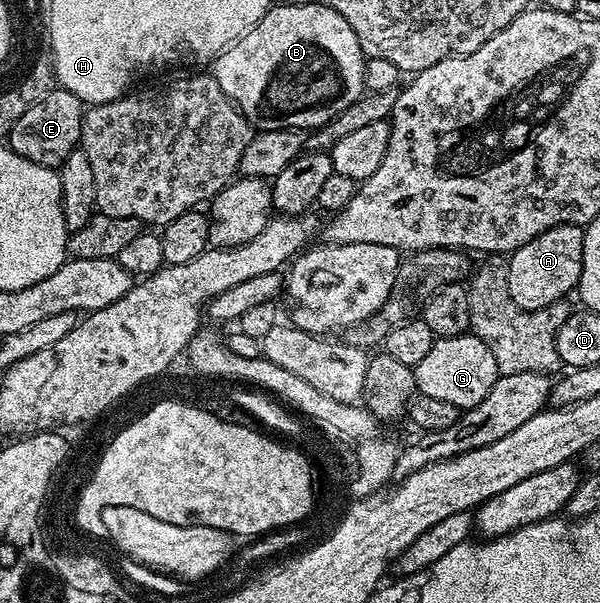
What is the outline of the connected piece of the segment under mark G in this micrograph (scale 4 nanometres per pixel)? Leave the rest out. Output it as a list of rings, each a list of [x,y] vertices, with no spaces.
[[[471,331],[453,337],[437,337],[434,347],[430,347],[422,363],[414,368],[419,395],[431,395],[433,399],[454,403],[454,407],[461,411],[473,409],[482,403],[500,376],[498,363],[494,363],[494,351],[490,351],[490,347],[486,347],[486,343],[482,343],[482,339],[478,339]]]

